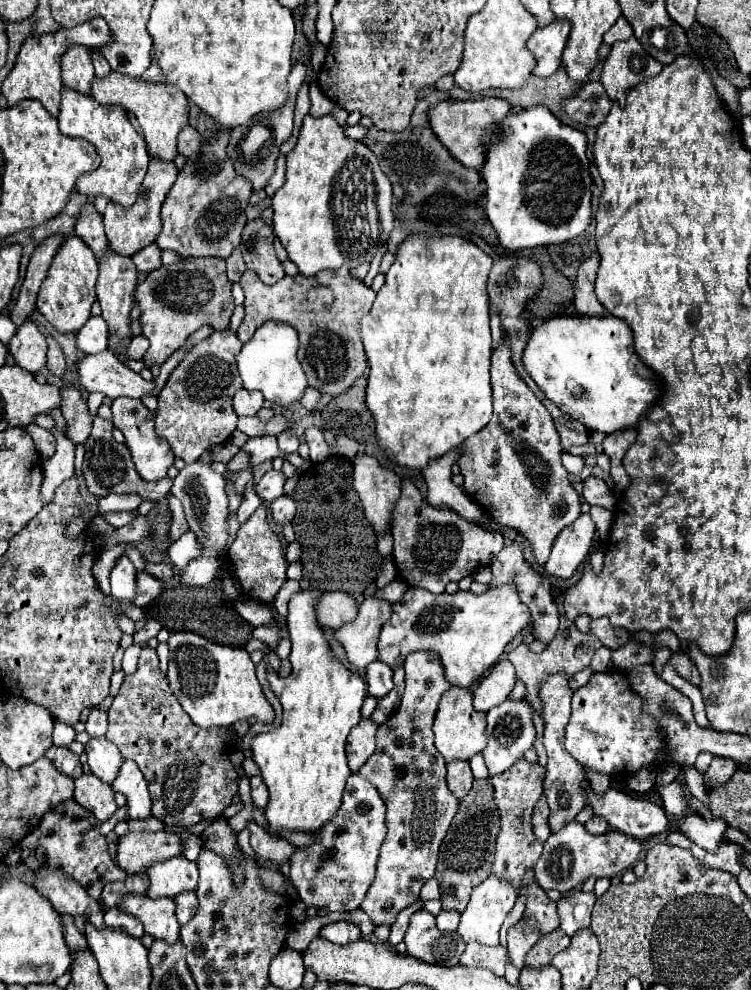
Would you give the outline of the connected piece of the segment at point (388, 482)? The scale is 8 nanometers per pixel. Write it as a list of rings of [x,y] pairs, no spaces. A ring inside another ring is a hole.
[[[359,453],[353,459],[353,485],[365,507],[365,517],[375,531],[387,531],[391,509],[399,497],[401,477],[379,465],[375,457]]]

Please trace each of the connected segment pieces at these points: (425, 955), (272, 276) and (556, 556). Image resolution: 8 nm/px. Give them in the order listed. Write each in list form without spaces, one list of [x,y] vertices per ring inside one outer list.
[[[427,911],[413,915],[405,933],[407,953],[423,959],[425,963],[437,963],[445,967],[459,965],[459,957],[465,951],[465,943],[457,933],[439,931],[435,917]]]
[[[263,219],[247,221],[239,249],[245,257],[247,269],[253,269],[263,283],[273,285],[285,277],[283,265],[273,247],[273,227]]]
[[[581,515],[575,523],[565,527],[551,549],[549,561],[545,563],[545,569],[557,569],[565,571],[563,575],[571,575],[573,569],[579,567],[579,563],[587,557],[589,547],[593,543],[595,535],[595,523],[589,515]]]

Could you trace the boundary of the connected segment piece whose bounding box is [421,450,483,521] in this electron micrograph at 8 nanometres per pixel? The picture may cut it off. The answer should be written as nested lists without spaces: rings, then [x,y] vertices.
[[[449,451],[441,459],[433,459],[427,467],[423,467],[423,477],[427,481],[427,503],[443,505],[447,503],[461,517],[469,521],[479,521],[483,517],[481,507],[465,495],[465,491],[451,481],[451,467],[458,460],[461,451]]]

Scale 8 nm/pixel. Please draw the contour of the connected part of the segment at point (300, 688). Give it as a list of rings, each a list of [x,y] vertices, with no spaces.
[[[307,589],[297,591],[289,601],[289,615],[287,615],[287,627],[289,627],[289,639],[291,639],[291,675],[282,678],[277,675],[271,665],[267,666],[267,679],[271,689],[283,705],[283,721],[281,727],[259,733],[257,739],[251,743],[253,761],[261,769],[261,777],[269,789],[269,805],[265,807],[265,817],[273,831],[305,831],[313,833],[319,831],[321,825],[325,825],[341,805],[341,793],[345,787],[347,777],[351,775],[351,769],[347,765],[345,757],[345,739],[349,731],[361,721],[361,705],[367,695],[365,681],[359,673],[349,671],[331,651],[323,627],[317,621],[315,605],[317,599],[323,597],[325,591],[321,589]]]

